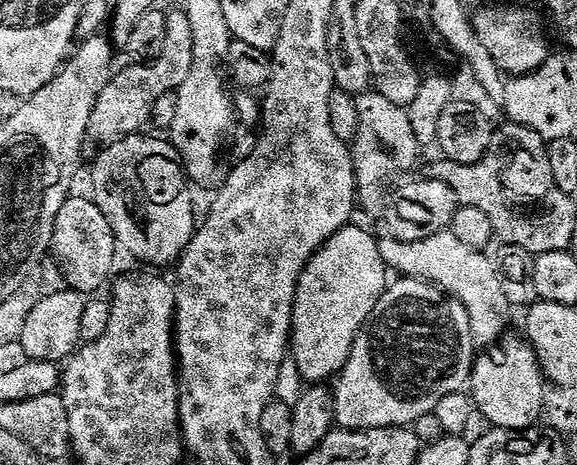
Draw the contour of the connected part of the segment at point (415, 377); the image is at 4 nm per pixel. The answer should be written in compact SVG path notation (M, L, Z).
M399 278L399 283L391 282L383 294L376 301L373 313L367 318L365 324L359 329L358 335L355 337L354 344L351 347L350 355L347 357L346 365L337 376L338 396L335 397L332 414L335 424L342 429L353 429L355 431L371 431L374 428L388 427L408 427L412 422L424 418L426 415L431 416L437 407L437 403L442 398L459 392L468 381L468 372L473 370L473 358L471 356L464 357L462 353L462 345L460 343L462 335L458 332L458 323L454 320L454 311L452 308L446 308L447 296L443 294L437 286L428 282L423 282L420 278Z

